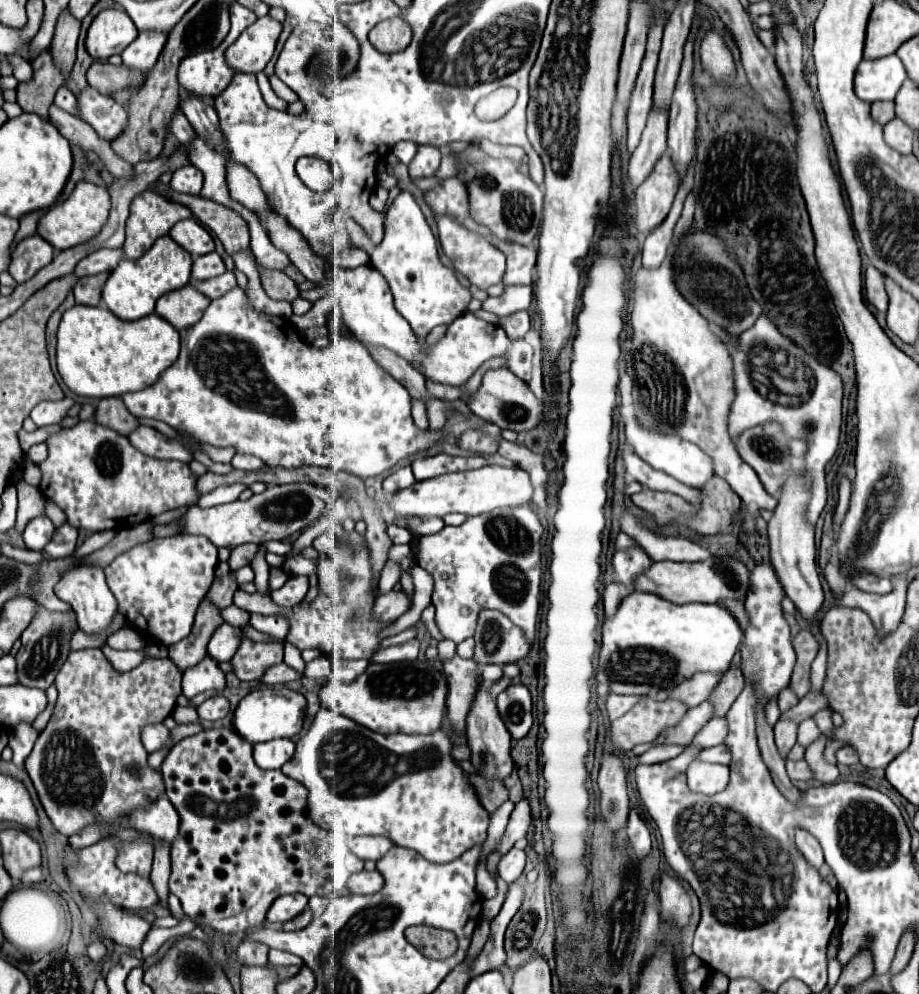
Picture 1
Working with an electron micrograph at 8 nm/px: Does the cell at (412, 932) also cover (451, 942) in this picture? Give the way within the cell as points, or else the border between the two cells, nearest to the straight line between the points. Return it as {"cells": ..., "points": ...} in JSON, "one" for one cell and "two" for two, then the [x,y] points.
{"cells":"one","points":[[434,940]]}

